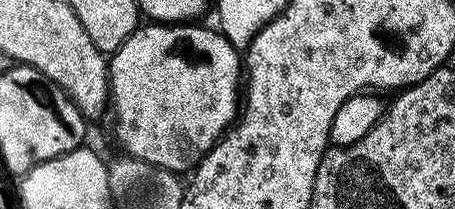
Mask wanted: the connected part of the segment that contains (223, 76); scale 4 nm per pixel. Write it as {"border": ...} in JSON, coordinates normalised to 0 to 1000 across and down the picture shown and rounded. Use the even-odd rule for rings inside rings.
{"border":[[[316,110],[288,158],[244,258],[237,301],[237,435],[242,450],[242,541],[255,555],[255,656],[275,737],[312,766],[327,799],[345,789],[352,809],[371,809],[371,833],[402,837],[400,828],[429,813],[440,766],[455,742],[477,675],[510,612],[523,560],[523,526],[532,502],[532,254],[492,177],[481,134],[455,139],[442,110]]]}

